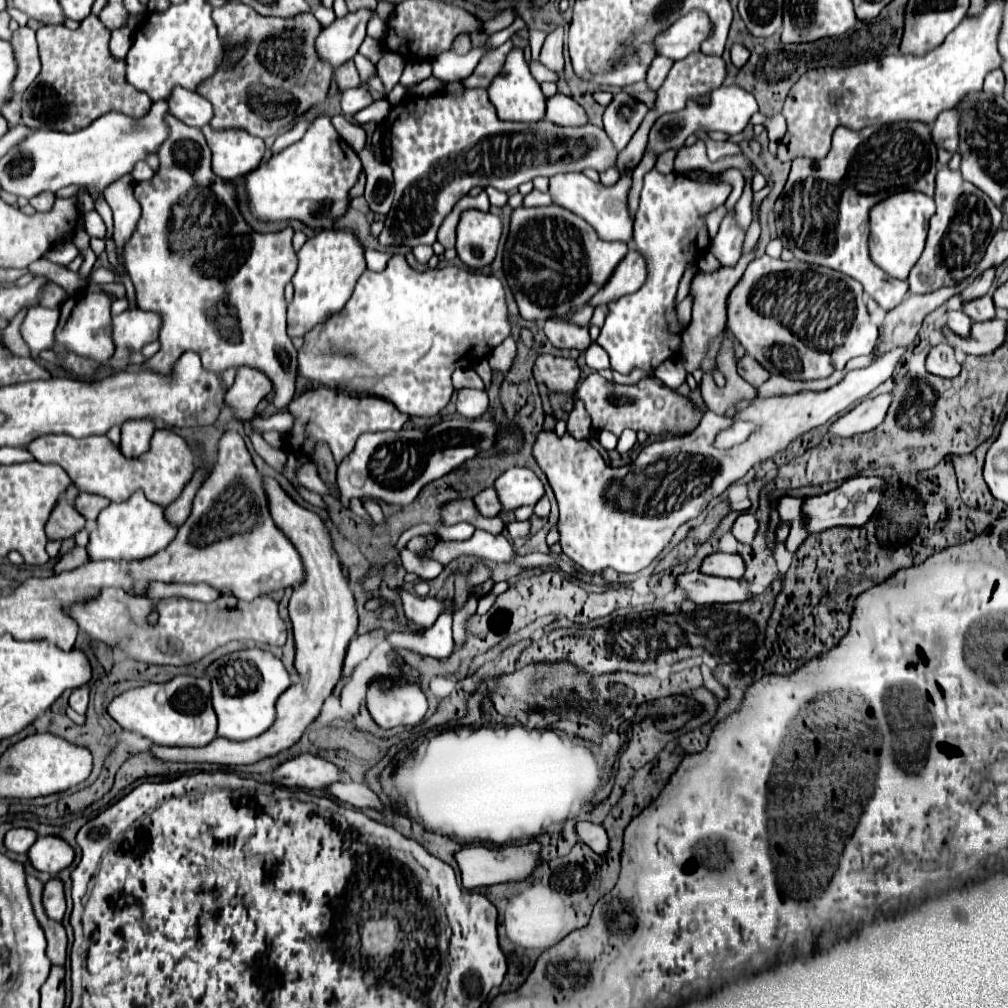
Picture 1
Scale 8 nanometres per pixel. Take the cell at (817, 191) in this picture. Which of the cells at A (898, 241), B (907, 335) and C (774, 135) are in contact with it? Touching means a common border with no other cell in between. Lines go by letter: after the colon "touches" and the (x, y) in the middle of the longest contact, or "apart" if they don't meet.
A: touches (869, 228)
B: touches (899, 302)
C: apart

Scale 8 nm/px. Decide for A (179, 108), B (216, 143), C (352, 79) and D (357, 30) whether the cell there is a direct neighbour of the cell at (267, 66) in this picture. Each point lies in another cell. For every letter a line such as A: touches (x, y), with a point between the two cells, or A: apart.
A: touches (210, 104)
B: touches (238, 128)
C: touches (332, 75)
D: touches (318, 53)

